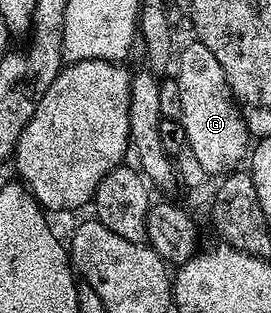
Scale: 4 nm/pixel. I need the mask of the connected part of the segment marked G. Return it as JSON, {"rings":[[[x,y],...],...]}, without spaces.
{"rings":[[[191,41],[176,59],[176,80],[179,87],[180,102],[183,109],[182,124],[188,133],[188,149],[196,153],[196,159],[206,171],[207,176],[225,176],[235,170],[238,163],[247,158],[252,147],[252,136],[234,94],[230,92],[228,77],[220,69],[220,61],[204,44]]]}

